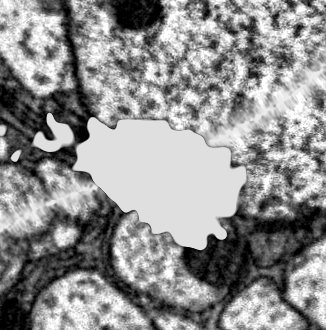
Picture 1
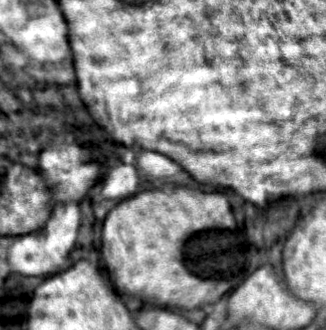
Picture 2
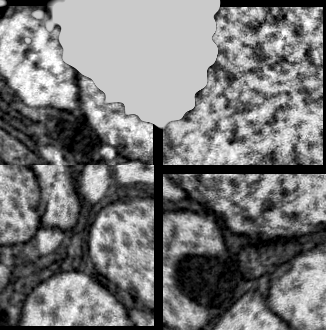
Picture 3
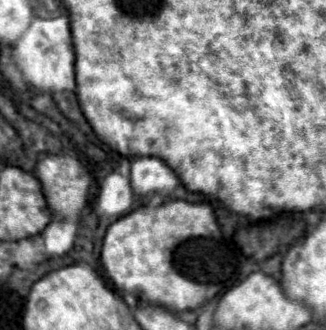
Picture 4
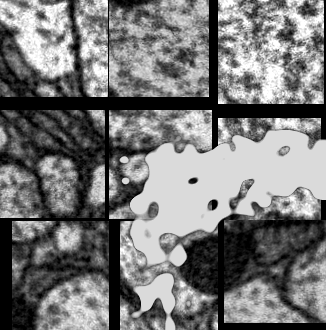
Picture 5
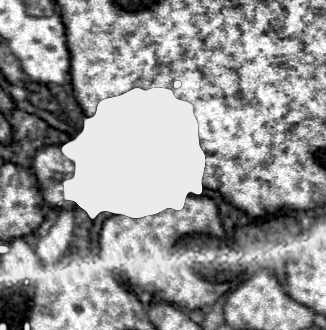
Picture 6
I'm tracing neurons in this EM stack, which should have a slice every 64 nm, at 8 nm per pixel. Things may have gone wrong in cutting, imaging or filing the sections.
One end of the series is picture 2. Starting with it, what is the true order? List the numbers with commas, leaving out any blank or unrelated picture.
2, 6, 4, 5, 1, 3

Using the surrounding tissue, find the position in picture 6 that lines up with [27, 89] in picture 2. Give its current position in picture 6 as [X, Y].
[23, 88]

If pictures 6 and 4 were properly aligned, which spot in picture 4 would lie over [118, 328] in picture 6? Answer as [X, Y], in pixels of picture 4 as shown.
[105, 327]

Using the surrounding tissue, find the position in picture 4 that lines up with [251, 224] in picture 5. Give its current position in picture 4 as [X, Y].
[231, 232]

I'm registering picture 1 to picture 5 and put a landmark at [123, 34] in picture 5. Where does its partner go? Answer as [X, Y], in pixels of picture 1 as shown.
[132, 54]

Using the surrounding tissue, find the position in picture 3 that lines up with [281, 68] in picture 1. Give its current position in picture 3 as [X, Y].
[281, 64]

